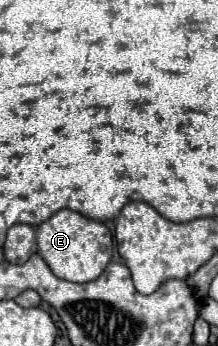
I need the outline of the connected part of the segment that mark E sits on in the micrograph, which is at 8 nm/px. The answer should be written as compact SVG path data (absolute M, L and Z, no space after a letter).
M59 210L49 220L37 226L39 256L47 262L57 278L69 282L91 282L111 261L113 241L109 228L103 222L89 220L73 210Z

